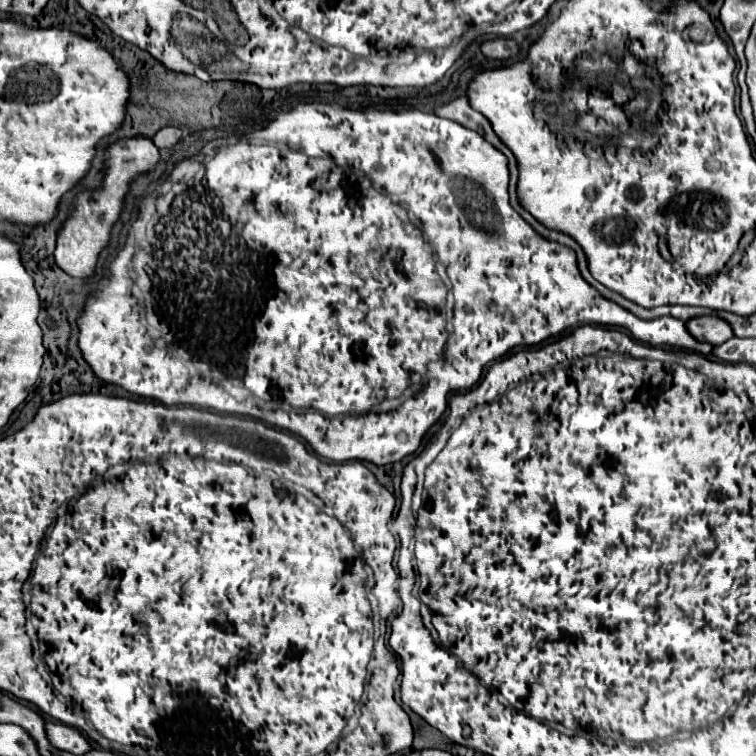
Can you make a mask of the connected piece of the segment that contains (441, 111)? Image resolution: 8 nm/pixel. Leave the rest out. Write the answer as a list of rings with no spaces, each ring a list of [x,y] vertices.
[[[460,96],[460,98],[456,98],[456,100],[452,100],[452,102],[444,104],[444,106],[440,106],[440,108],[436,108],[434,114],[442,116],[442,118],[448,118],[448,120],[454,120],[454,122],[458,122],[458,124],[462,124],[462,126],[474,130],[474,132],[478,132],[478,134],[480,134],[482,138],[486,138],[492,146],[496,146],[502,154],[506,154],[506,158],[508,158],[508,170],[510,170],[512,180],[514,180],[514,176],[518,176],[518,168],[516,168],[516,158],[514,158],[514,154],[496,138],[496,134],[494,134],[494,130],[492,130],[490,122],[488,122],[482,114],[478,114],[476,110],[470,108],[470,104],[468,104],[468,100],[466,100],[464,96]]]

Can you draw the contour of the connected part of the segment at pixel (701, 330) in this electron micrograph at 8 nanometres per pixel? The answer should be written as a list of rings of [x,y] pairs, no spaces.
[[[718,316],[690,318],[690,322],[686,322],[686,328],[698,342],[708,342],[712,346],[724,344],[726,340],[730,340],[734,336],[730,326],[726,326],[726,320],[722,320]]]

